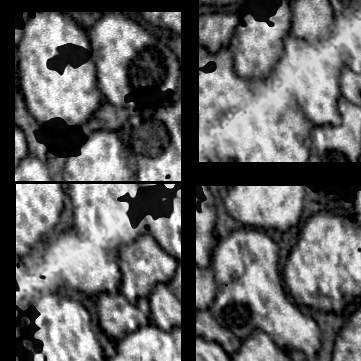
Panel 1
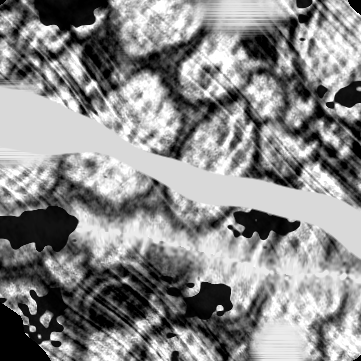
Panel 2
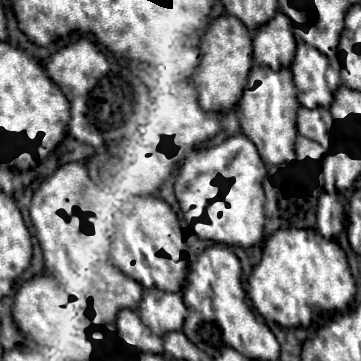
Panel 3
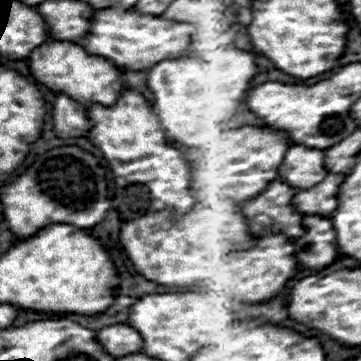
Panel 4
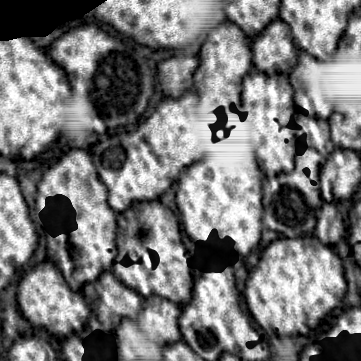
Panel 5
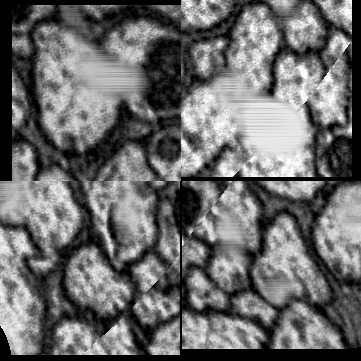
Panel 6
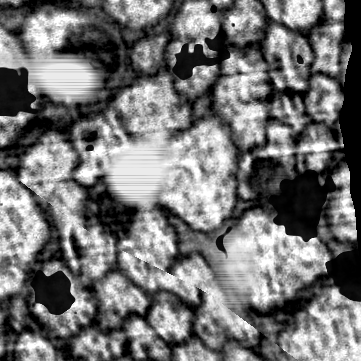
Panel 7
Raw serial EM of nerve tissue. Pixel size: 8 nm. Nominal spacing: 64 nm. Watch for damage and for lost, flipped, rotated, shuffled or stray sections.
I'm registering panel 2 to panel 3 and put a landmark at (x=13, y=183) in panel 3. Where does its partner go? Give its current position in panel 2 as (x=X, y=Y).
(x=235, y=343)

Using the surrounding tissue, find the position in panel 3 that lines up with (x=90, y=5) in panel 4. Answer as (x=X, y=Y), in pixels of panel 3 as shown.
(x=293, y=63)

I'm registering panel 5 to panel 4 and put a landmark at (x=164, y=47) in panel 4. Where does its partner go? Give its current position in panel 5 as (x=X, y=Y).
(x=265, y=150)

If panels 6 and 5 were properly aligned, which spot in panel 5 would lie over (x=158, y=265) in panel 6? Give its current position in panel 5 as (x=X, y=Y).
(x=114, y=287)

